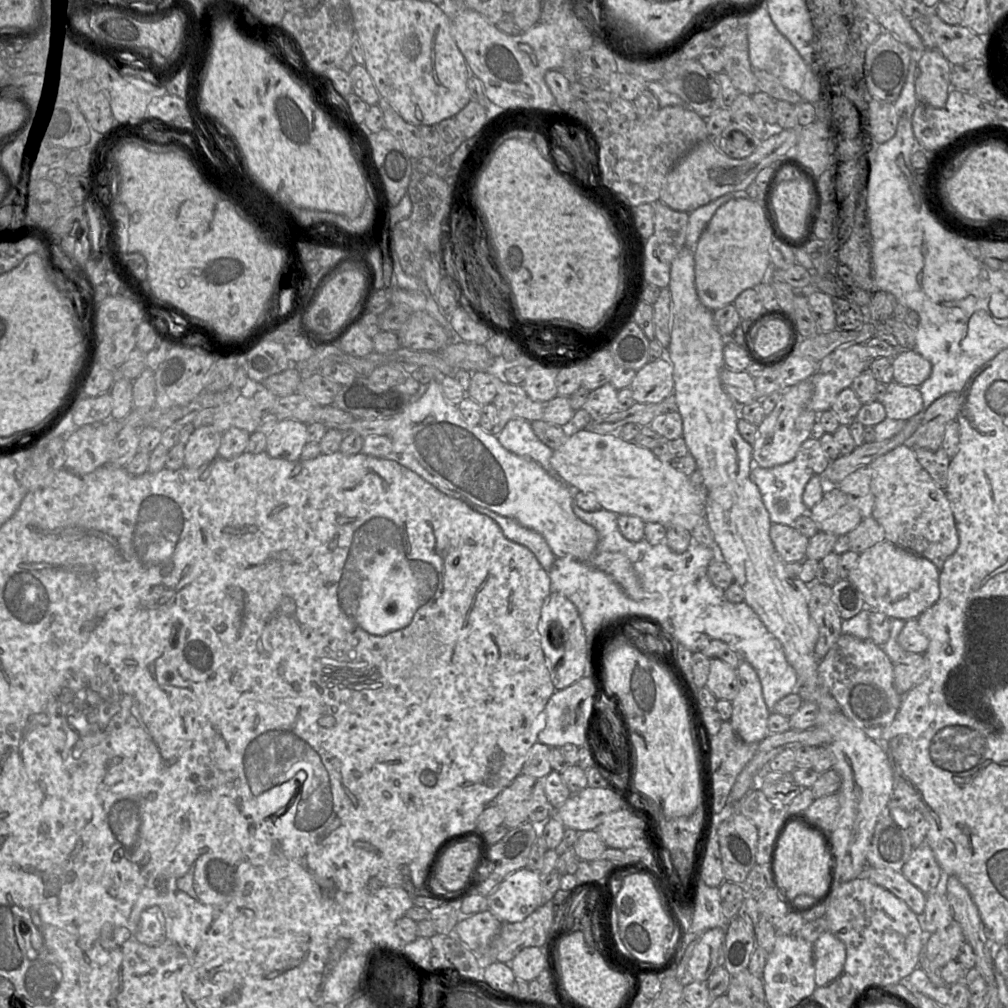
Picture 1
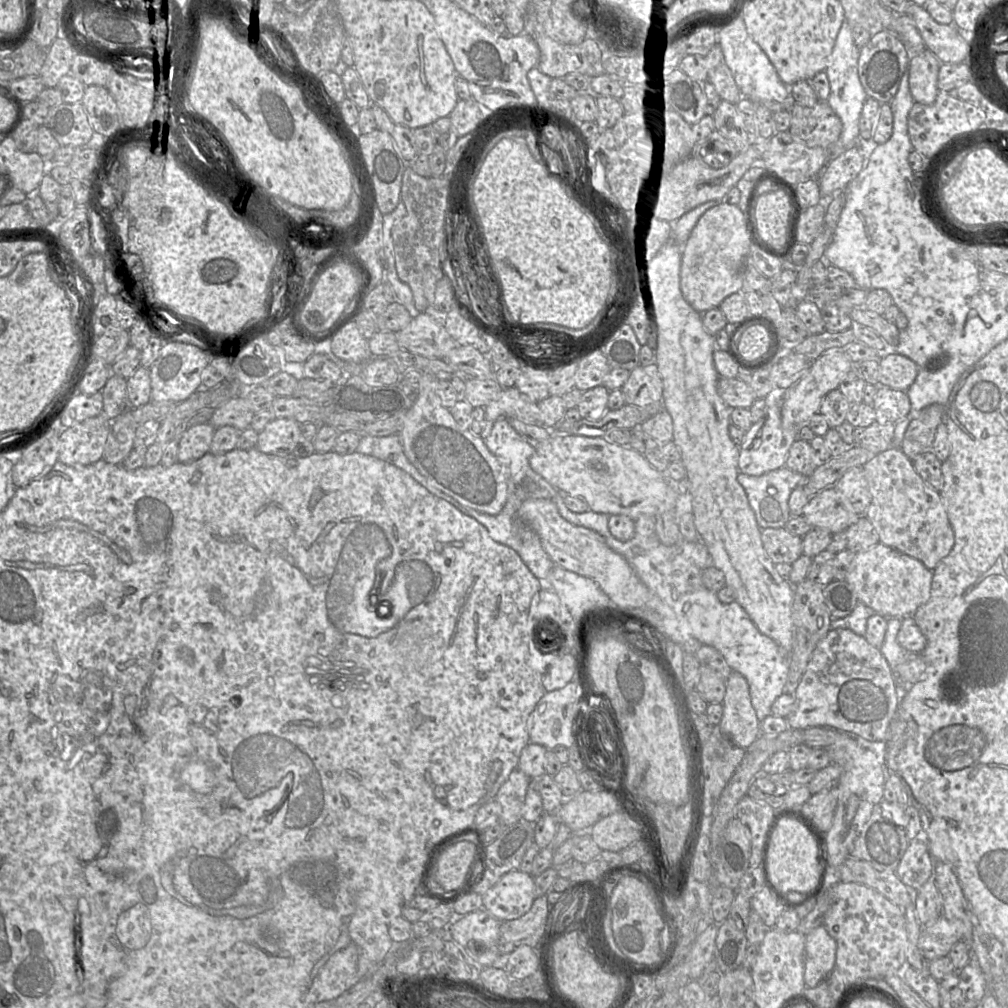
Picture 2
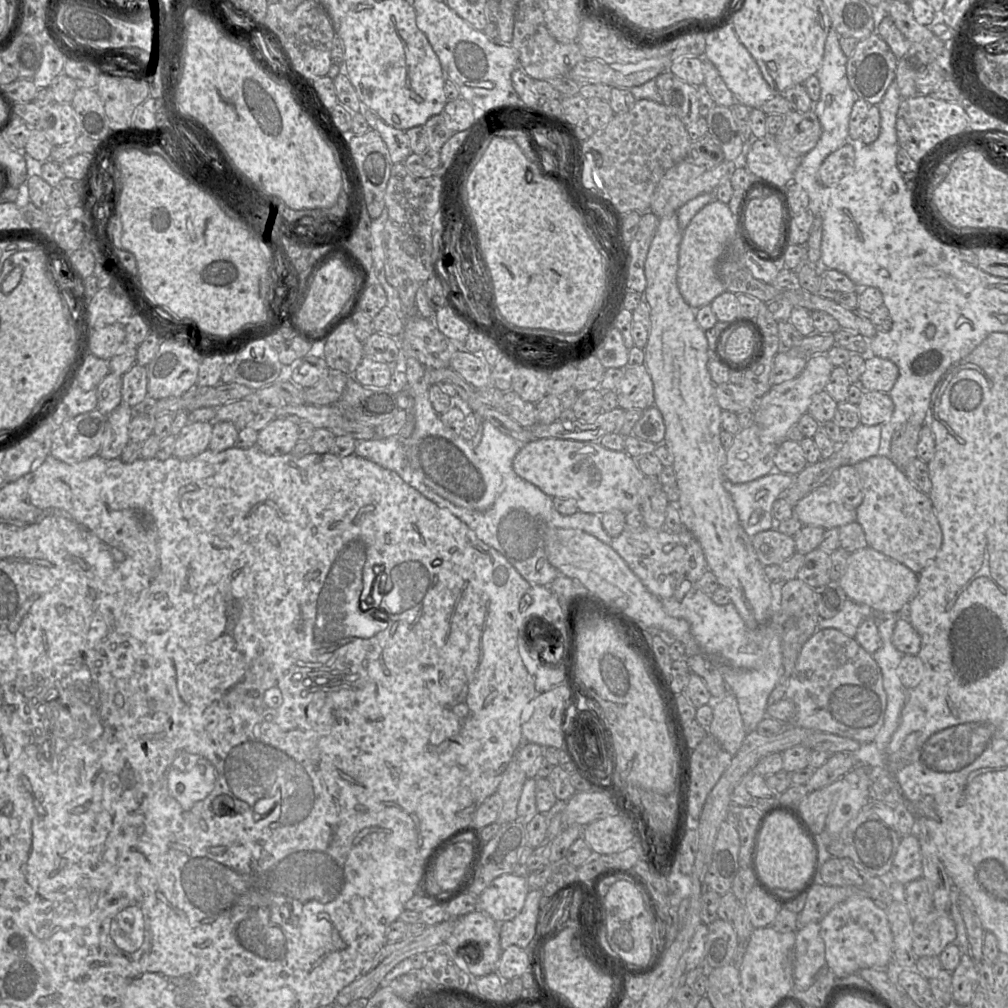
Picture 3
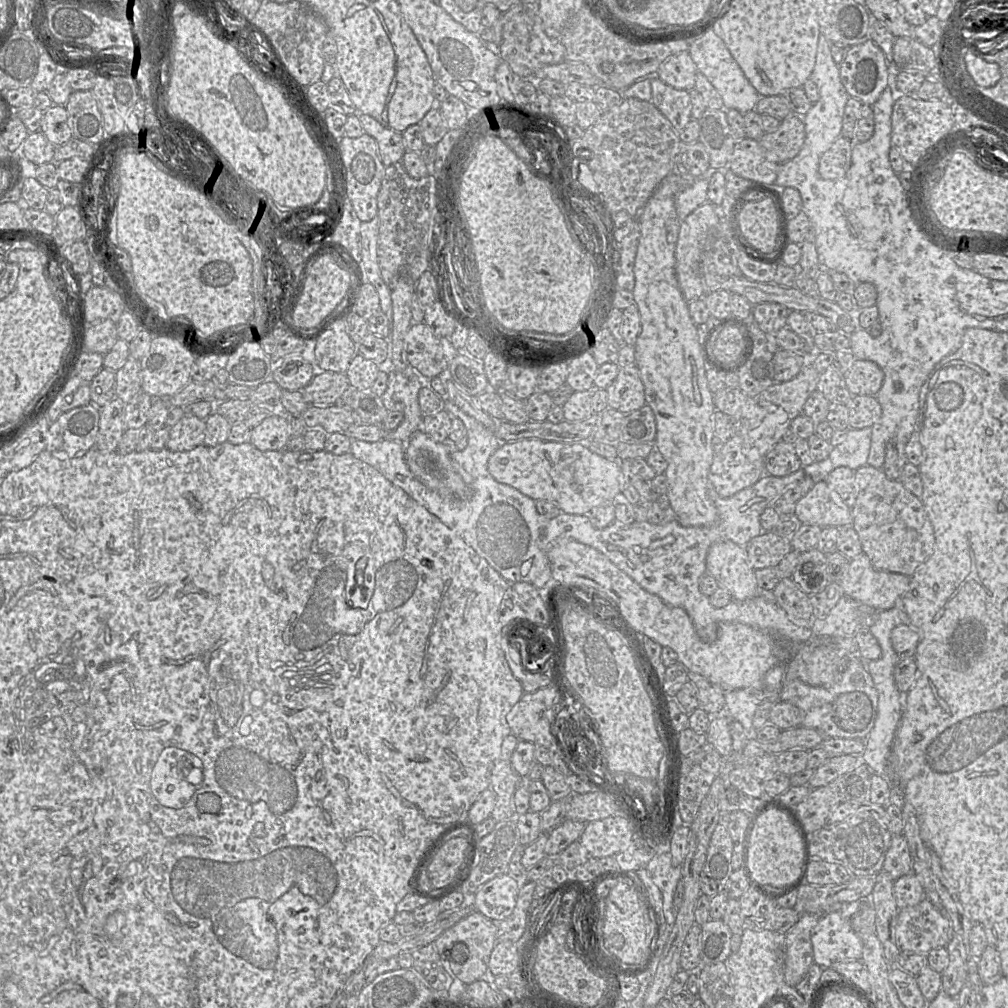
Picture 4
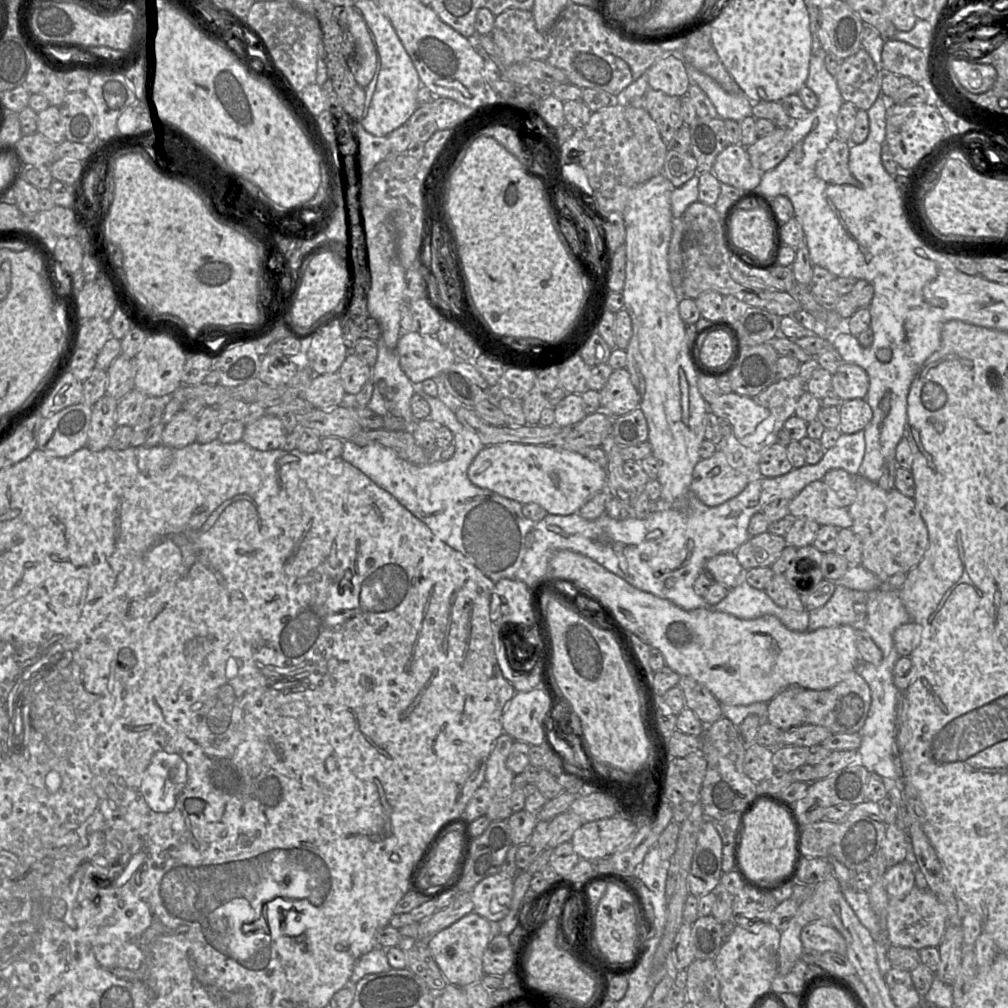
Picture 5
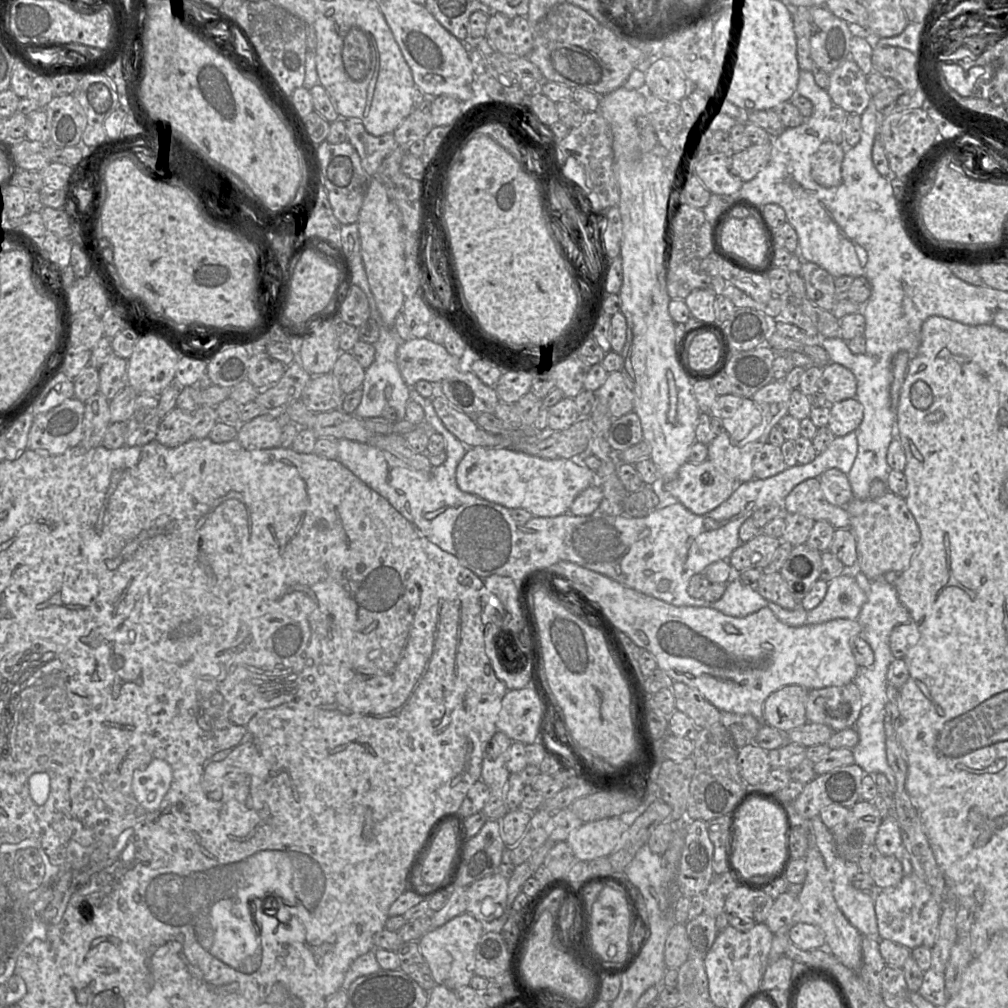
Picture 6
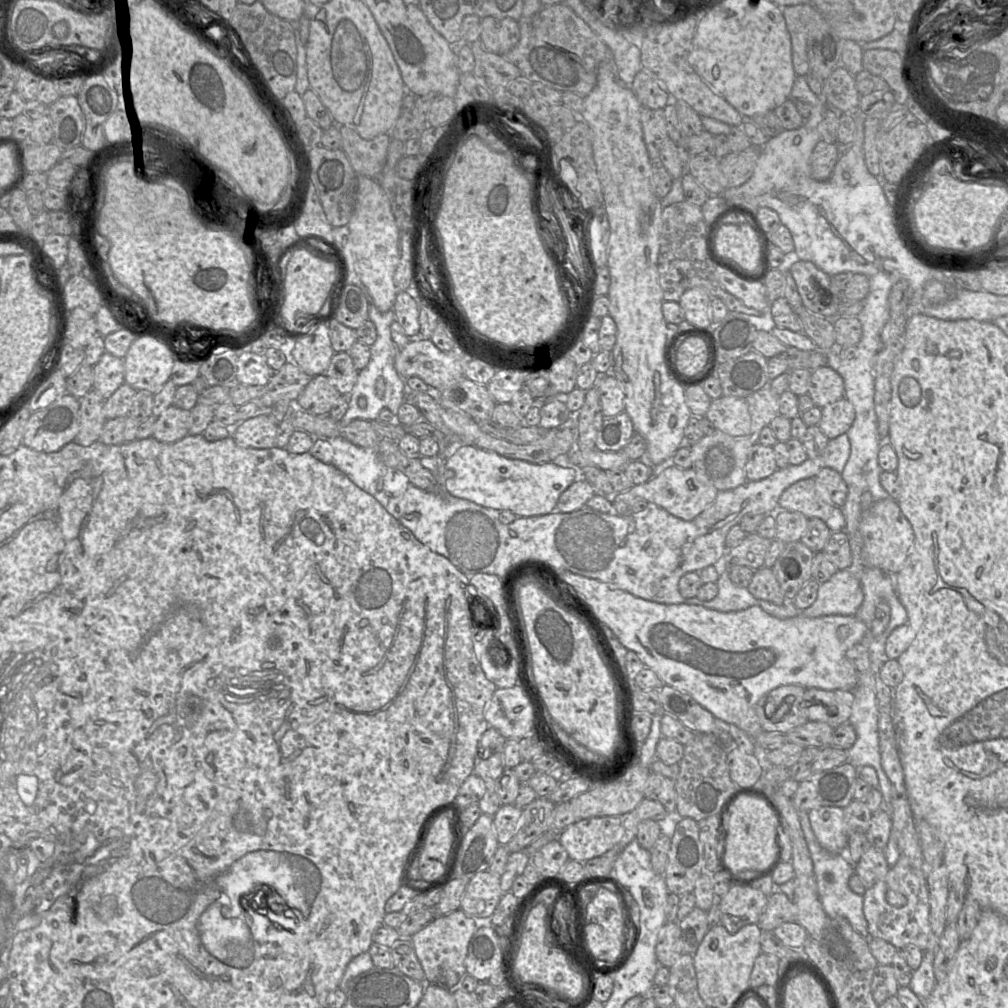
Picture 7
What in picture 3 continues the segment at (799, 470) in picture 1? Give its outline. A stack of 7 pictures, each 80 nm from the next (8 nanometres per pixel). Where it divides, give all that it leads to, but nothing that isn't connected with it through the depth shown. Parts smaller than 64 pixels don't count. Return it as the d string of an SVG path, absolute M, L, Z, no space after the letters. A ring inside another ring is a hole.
M773 471L746 483L733 484L725 480L725 488L733 499L739 521L749 536L776 528L773 504L794 479L794 475Z

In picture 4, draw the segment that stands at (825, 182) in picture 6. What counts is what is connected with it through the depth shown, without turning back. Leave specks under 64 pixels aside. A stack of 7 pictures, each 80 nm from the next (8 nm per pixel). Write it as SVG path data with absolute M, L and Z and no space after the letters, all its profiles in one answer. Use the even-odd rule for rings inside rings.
M840 136L821 156L818 173L824 180L835 180L845 176L851 165L853 140Z

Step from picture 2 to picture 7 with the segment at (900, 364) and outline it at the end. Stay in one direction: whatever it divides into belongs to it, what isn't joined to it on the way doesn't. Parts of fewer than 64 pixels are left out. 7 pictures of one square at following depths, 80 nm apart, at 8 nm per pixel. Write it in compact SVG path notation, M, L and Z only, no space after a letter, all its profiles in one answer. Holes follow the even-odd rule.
M828 365L813 370L808 395L818 408L836 402L845 397L843 378Z

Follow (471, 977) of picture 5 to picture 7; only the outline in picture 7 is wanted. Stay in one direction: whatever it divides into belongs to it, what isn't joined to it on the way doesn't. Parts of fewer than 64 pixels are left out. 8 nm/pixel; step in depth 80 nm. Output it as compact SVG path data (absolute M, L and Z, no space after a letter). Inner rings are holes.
M461 909L443 916L436 916L428 925L411 937L418 960L426 976L426 984L436 984L448 990L457 988L467 974L465 959L468 945L479 922Z

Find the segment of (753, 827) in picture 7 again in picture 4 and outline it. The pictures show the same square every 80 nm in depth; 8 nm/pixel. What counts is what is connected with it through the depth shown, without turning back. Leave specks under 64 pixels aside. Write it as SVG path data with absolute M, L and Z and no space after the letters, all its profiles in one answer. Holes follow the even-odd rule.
M771 808L757 819L750 836L747 864L754 880L780 887L790 888L805 876L808 866L807 846L785 812Z

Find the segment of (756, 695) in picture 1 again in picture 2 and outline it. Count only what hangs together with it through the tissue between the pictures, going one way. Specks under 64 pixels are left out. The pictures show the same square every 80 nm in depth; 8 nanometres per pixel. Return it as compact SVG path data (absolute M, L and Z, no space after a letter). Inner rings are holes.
M732 671L726 680L722 705L721 732L735 745L748 748L760 736L761 723L751 702L749 684L741 673Z

